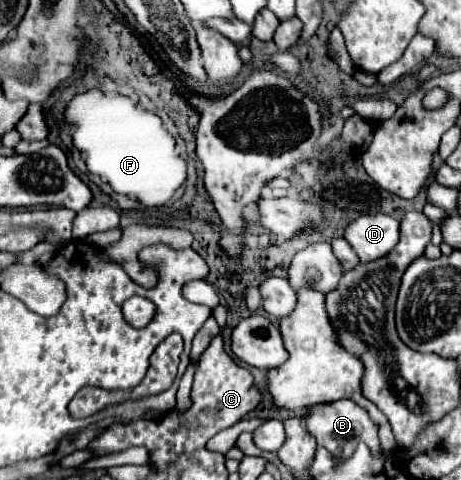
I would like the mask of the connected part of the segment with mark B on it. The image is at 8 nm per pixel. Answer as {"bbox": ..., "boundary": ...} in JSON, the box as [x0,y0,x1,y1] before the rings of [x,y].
{"bbox":[305,400,381,458],"boundary":[[[339,400],[339,402],[331,402],[331,404],[317,404],[307,408],[307,416],[305,418],[305,426],[307,430],[315,436],[317,444],[327,448],[331,454],[339,456],[339,458],[349,458],[359,442],[365,442],[371,452],[379,454],[381,452],[381,444],[379,444],[379,426],[367,416],[365,408],[359,408],[359,404],[355,404],[353,400]]]}

